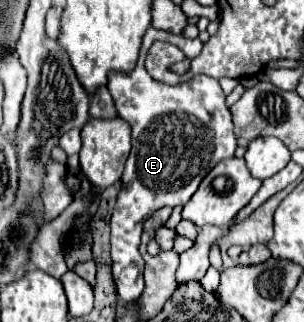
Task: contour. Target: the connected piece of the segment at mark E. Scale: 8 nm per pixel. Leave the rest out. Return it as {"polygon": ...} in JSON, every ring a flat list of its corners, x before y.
{"polygon":[[147,28,139,64,135,72,111,74,107,84,119,116,133,130,133,150,123,172,123,188,111,216,111,260,113,278,123,302,137,300,143,294,143,258,139,254,139,238,147,216,163,206,185,206,197,192,201,180,215,168,219,160,235,156,237,138,231,122,225,94,219,82,199,74,175,86,153,80,145,70,145,58,155,40,183,38,163,30]]}

